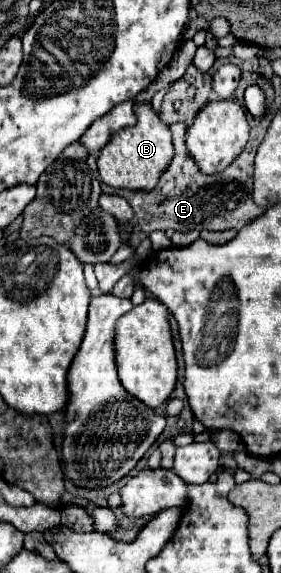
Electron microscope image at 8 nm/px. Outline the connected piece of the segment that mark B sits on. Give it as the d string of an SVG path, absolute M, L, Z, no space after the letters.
M141 103L135 107L137 125L123 129L113 135L113 139L105 145L105 149L97 157L99 177L109 187L131 189L131 191L151 191L159 183L161 175L169 167L173 159L173 141L169 127L153 113L149 103Z

